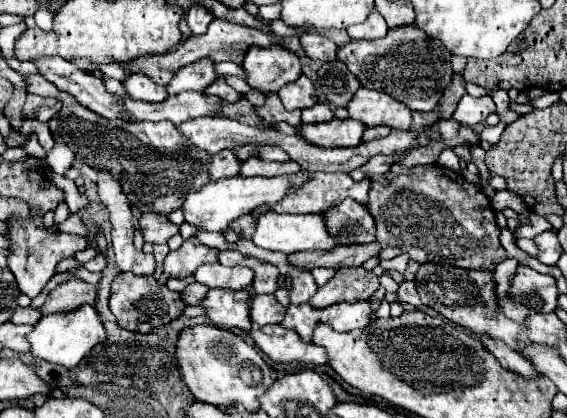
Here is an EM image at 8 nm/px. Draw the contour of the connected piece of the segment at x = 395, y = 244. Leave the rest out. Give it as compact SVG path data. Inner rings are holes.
M439 164L413 166L407 174L389 172L387 186L371 186L365 208L375 218L377 242L405 252L419 264L437 262L495 270L507 258L499 242L501 228L495 222L495 212L491 214L491 202L485 192Z

